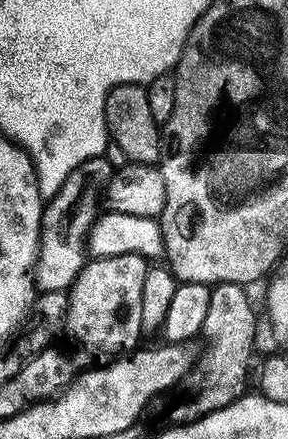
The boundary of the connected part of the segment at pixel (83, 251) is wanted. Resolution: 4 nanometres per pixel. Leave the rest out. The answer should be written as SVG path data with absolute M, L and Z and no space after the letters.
M84 175L70 177L43 210L43 244L34 278L39 293L62 293L70 290L81 271L89 264L91 227L99 220L101 209L95 206L95 189Z

